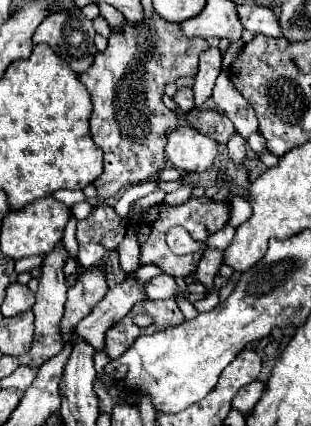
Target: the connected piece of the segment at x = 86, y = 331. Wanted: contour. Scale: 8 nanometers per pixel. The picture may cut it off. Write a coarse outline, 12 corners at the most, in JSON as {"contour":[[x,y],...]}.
{"contour":[[124,280],[74,330],[78,338],[104,348],[106,330],[136,302],[146,300],[144,282]]}

